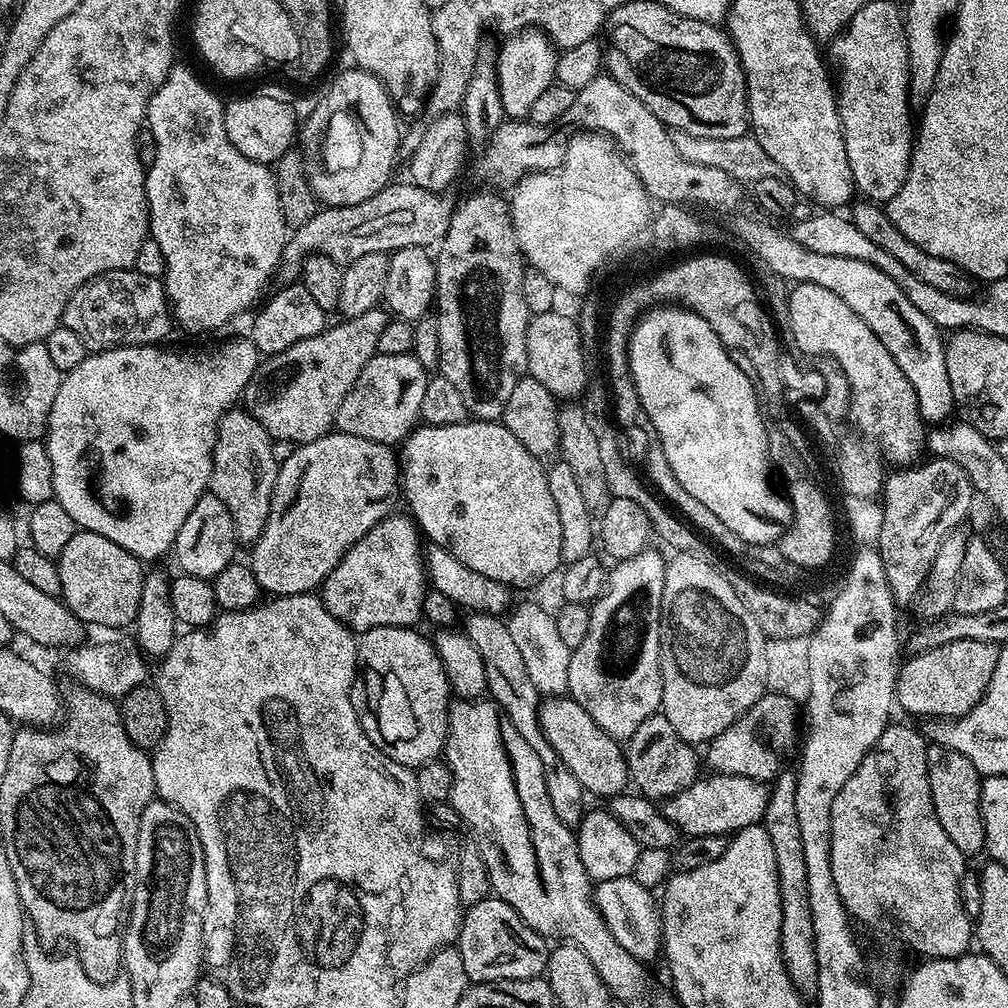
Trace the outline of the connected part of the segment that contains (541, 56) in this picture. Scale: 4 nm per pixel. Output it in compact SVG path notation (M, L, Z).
M538 28L511 33L496 54L496 77L502 94L502 110L509 120L527 120L535 100L556 78L558 49Z

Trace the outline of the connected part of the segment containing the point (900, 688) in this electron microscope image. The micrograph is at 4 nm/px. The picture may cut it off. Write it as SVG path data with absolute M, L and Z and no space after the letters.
M963 640L905 659L896 677L895 703L912 716L955 718L964 716L984 696L996 669L999 647L990 642Z

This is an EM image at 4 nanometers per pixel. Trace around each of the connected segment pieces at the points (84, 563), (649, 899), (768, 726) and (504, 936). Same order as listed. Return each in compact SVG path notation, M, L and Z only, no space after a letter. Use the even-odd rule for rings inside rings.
M78 530L62 550L60 564L59 595L64 605L83 620L85 625L97 624L100 628L124 628L133 623L138 614L138 602L142 598L142 582L145 565L130 550L122 550L118 542Z
M631 876L599 881L594 888L597 911L605 920L610 933L629 954L641 962L649 962L661 955L661 919L658 900L646 886L638 886Z
M765 691L764 696L758 698L758 702L750 708L745 716L735 720L722 734L718 734L714 739L708 741L706 745L706 751L708 751L708 760L706 756L707 767L709 764L712 767L709 769L721 776L741 776L742 778L750 778L761 782L775 780L781 772L785 771L786 764L784 764L784 759L792 751L795 753L798 748L798 736L796 740L796 710L798 710L798 704L791 698L778 692Z
M495 898L473 904L463 913L458 947L472 984L539 977L547 969L550 951L544 936L531 929L509 904Z

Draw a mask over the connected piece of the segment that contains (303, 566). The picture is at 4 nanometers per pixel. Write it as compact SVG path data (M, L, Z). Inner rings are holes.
M333 430L322 438L314 438L314 442L306 442L305 444L296 446L284 463L281 463L276 469L276 481L274 482L274 490L272 491L270 514L266 518L266 526L262 530L262 534L250 548L250 552L252 552L250 567L254 578L259 582L261 589L273 597L297 596L303 592L312 592L313 590L319 589L321 585L323 585L325 578L330 574L330 570L334 570L334 566L340 564L340 559L344 557L371 528L378 526L378 522L382 522L388 516L393 515L395 508L392 507L395 506L396 500L398 504L398 497L400 495L400 461L398 459L397 449L391 444L379 444L373 440L358 438L358 434L346 434L339 430Z

